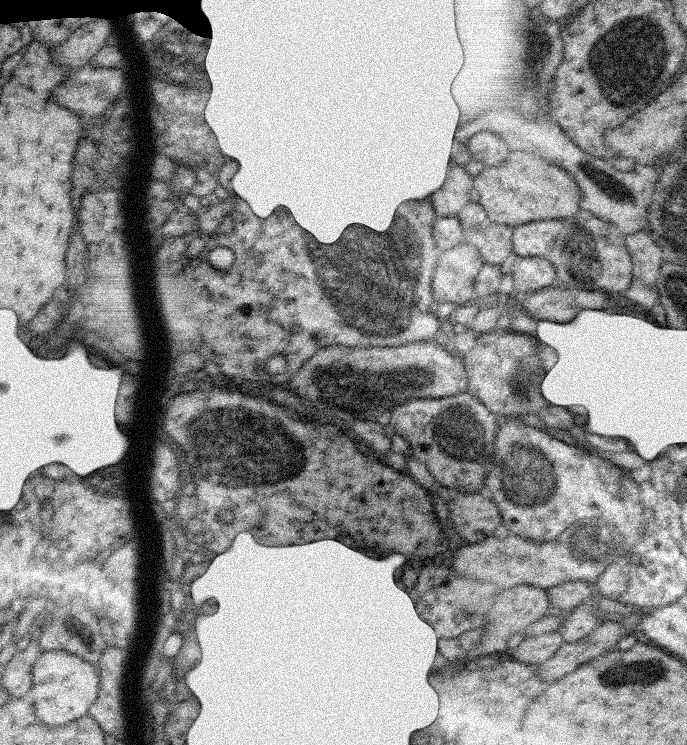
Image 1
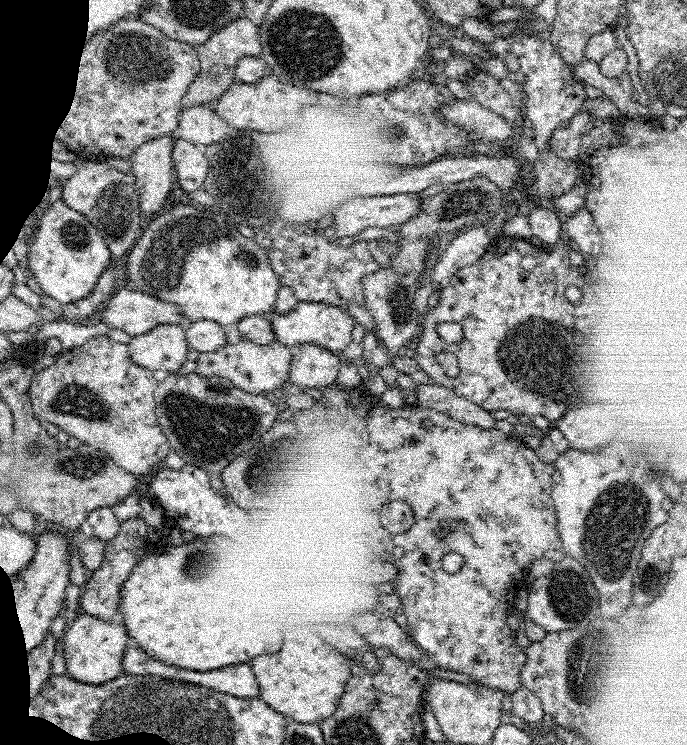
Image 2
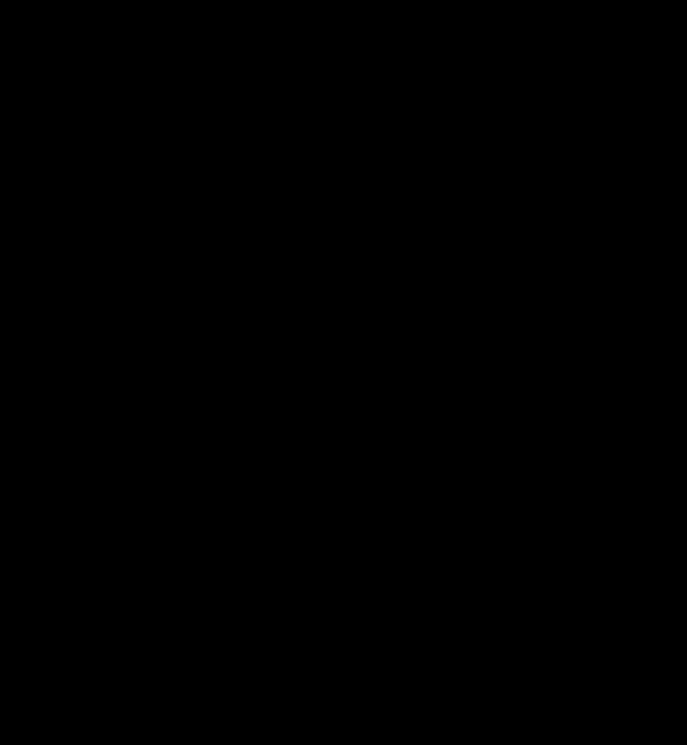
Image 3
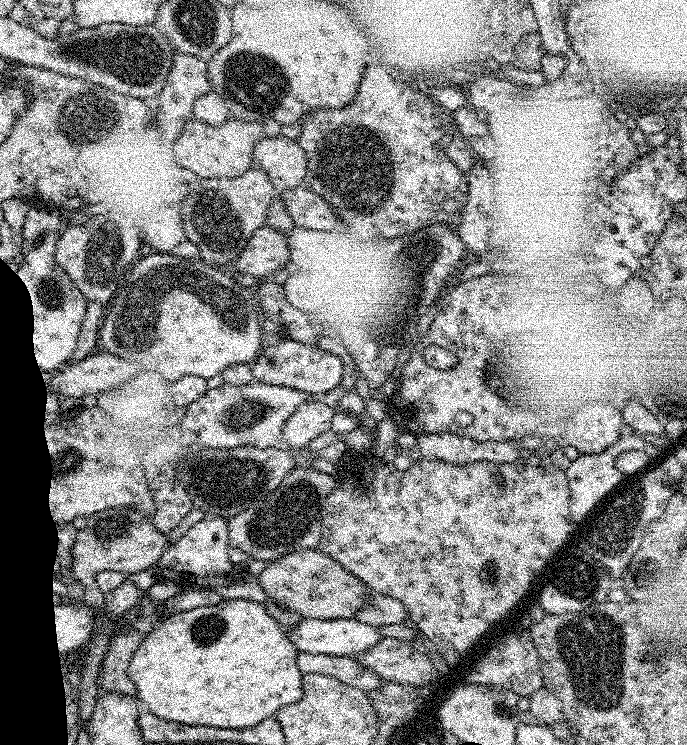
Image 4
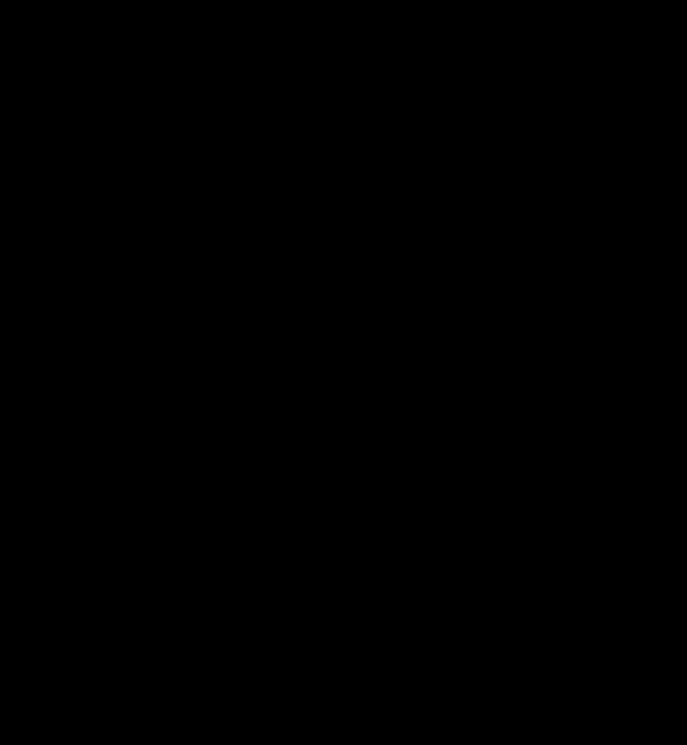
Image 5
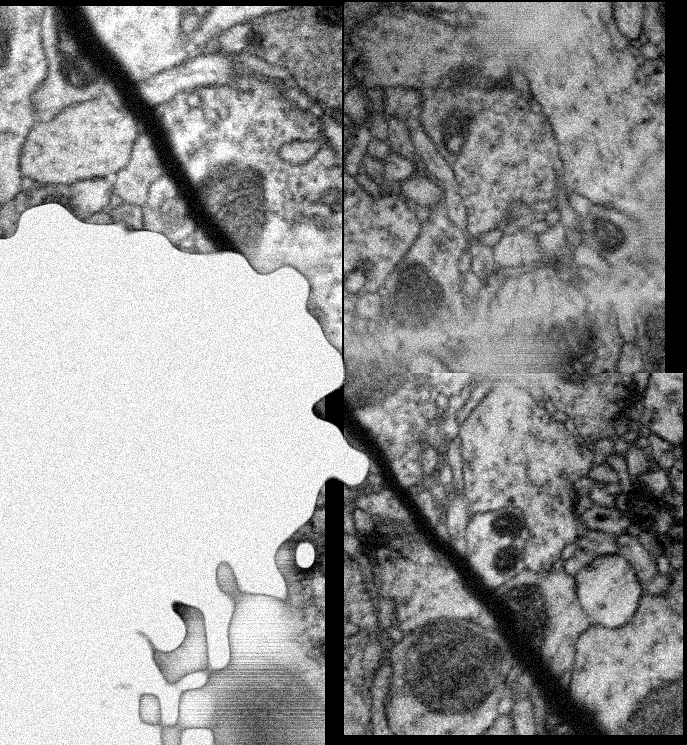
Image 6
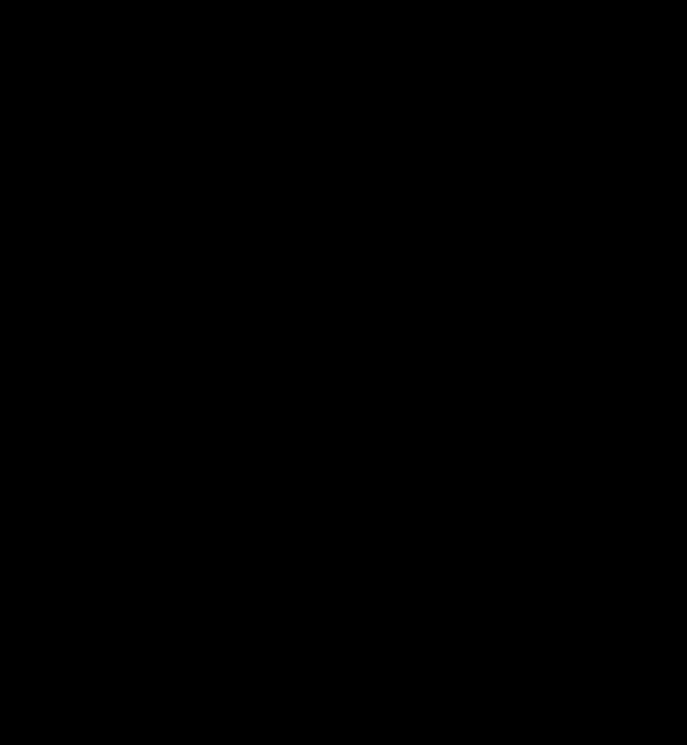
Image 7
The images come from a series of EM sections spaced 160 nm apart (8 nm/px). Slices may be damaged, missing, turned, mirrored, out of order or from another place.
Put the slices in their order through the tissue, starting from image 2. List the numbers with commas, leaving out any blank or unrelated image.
2, 4, 1, 6

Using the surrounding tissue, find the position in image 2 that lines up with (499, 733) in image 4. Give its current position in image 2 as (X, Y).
(485, 729)

